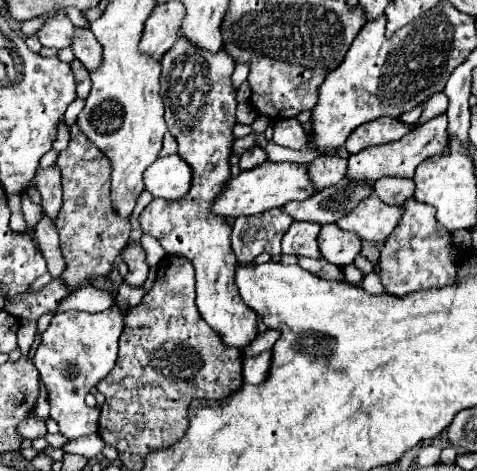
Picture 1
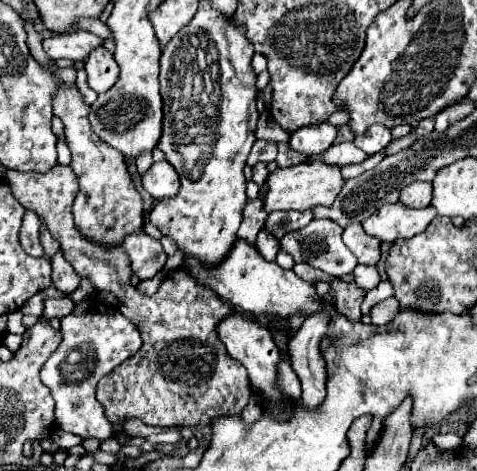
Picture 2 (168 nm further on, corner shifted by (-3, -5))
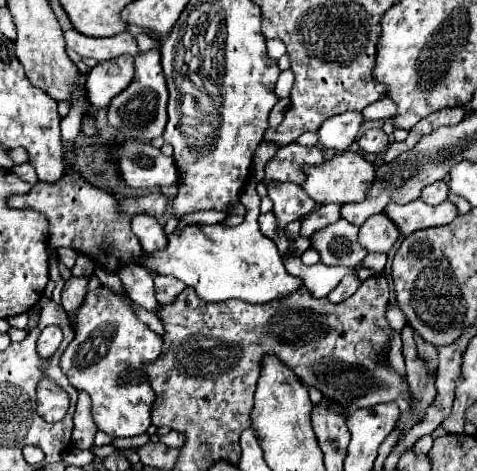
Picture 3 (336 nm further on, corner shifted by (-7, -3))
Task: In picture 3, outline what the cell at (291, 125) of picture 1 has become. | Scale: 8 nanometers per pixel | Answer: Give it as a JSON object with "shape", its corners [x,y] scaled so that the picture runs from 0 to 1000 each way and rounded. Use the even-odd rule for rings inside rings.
{"shape":[[[719,240],[711,248],[690,248],[665,274],[669,312],[702,316],[711,325],[727,321],[727,312],[744,299],[757,261],[761,261],[757,240]]]}

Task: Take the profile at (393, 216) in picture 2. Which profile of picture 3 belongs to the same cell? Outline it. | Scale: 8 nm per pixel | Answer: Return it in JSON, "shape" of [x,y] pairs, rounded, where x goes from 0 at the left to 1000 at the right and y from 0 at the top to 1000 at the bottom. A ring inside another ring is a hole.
{"shape":[[[870,423],[849,435],[820,431],[820,435],[811,435],[811,444],[803,452],[811,461],[820,461],[820,469],[836,486],[836,495],[853,503],[853,499],[870,495],[874,486],[945,473],[958,456],[958,444],[945,427],[929,427],[916,439],[904,439],[904,435],[887,431],[883,423]]]}

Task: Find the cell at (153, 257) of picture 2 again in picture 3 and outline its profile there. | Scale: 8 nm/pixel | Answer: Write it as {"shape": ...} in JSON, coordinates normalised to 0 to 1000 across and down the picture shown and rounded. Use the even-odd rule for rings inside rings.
{"shape":[[[283,456],[279,469],[275,469],[275,486],[287,499],[287,507],[296,512],[296,524],[308,541],[350,524],[350,503],[346,503],[342,482],[333,478],[333,469],[325,461]]]}

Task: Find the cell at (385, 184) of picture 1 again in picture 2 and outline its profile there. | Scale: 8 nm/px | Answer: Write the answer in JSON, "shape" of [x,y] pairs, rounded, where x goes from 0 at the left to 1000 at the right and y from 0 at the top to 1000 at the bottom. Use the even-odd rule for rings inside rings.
{"shape":[[[874,384],[874,389],[862,389],[845,401],[841,431],[849,431],[853,439],[866,439],[866,444],[887,444],[904,431],[904,418],[908,418],[904,389]]]}

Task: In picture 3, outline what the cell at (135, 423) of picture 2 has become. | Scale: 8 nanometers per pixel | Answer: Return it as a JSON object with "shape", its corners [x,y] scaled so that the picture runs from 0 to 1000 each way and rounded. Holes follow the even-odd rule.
{"shape":[[[199,614],[187,618],[174,648],[166,652],[166,665],[157,665],[153,682],[157,720],[145,728],[145,737],[132,745],[124,779],[140,796],[145,813],[161,830],[178,830],[191,843],[191,877],[195,894],[208,915],[233,924],[233,928],[283,928],[308,915],[317,902],[317,856],[321,856],[321,826],[308,817],[300,796],[291,792],[300,766],[325,766],[338,749],[338,715],[321,707],[304,686],[296,686],[266,639],[254,639],[233,614]]]}

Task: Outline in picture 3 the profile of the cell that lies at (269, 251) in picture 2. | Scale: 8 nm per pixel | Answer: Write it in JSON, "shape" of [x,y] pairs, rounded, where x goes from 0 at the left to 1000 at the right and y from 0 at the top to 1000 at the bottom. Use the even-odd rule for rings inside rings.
{"shape":[[[564,384],[556,397],[560,414],[572,427],[572,452],[585,486],[597,486],[610,469],[627,465],[635,452],[652,452],[652,444],[660,439],[660,427],[652,427],[618,389]]]}

